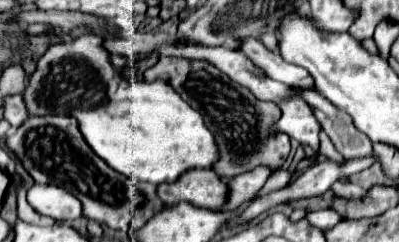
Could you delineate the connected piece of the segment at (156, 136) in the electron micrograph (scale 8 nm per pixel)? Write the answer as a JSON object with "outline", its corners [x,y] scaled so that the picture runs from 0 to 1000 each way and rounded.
{"outline":[[[216,136],[180,178],[130,186],[100,236],[60,417],[80,475],[195,483],[231,624],[331,748],[436,756],[476,698],[531,698],[551,657],[546,591],[506,475],[411,335],[326,343],[311,326],[281,285],[246,145]]]}

